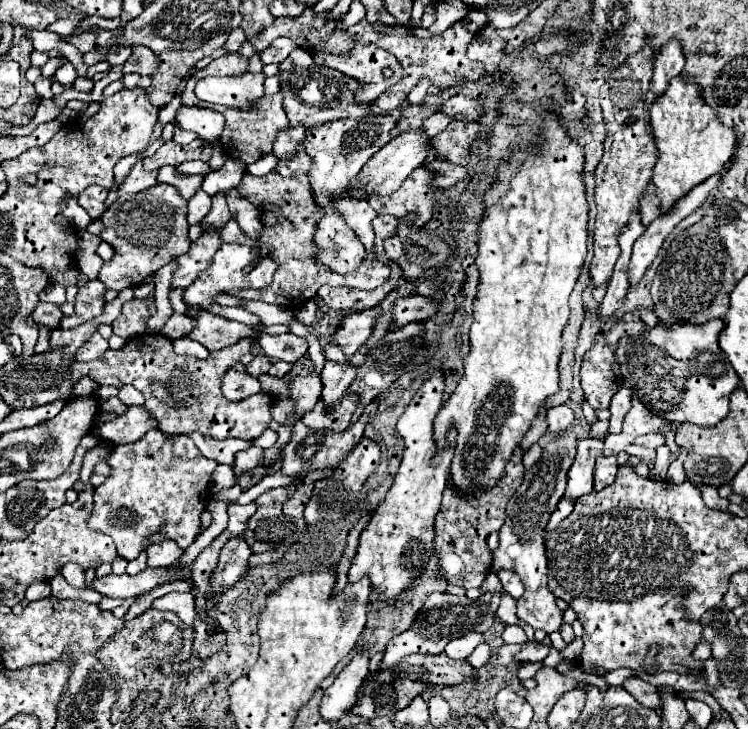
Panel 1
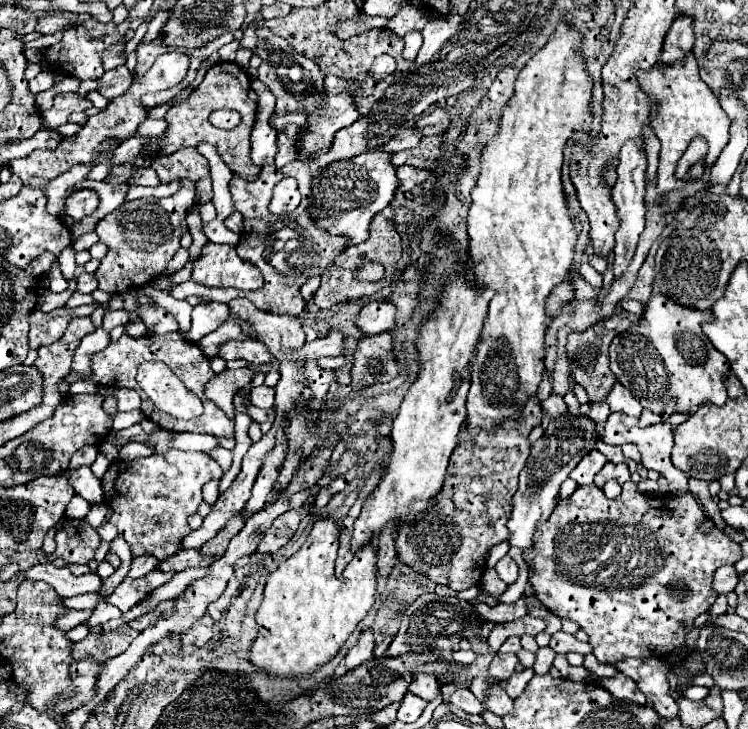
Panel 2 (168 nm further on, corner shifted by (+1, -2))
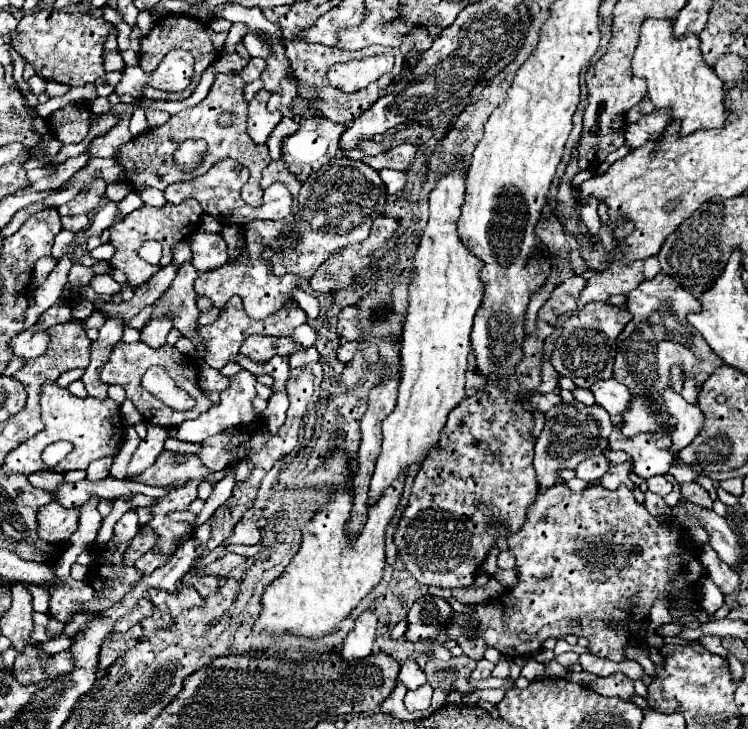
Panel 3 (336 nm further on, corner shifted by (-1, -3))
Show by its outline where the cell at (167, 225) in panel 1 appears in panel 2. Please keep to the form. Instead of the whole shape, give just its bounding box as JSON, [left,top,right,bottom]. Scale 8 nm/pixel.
[95,180,195,294]

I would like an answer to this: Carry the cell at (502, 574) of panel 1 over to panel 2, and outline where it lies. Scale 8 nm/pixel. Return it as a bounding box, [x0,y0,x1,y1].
[495,556,517,584]

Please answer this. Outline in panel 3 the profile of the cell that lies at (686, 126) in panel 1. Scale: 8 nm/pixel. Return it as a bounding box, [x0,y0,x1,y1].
[631,19,727,135]

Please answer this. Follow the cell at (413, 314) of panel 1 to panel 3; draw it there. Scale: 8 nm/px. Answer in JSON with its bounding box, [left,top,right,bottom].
[339,305,363,341]

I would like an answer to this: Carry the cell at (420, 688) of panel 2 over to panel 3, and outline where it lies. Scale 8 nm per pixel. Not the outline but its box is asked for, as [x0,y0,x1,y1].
[399,659,427,689]

